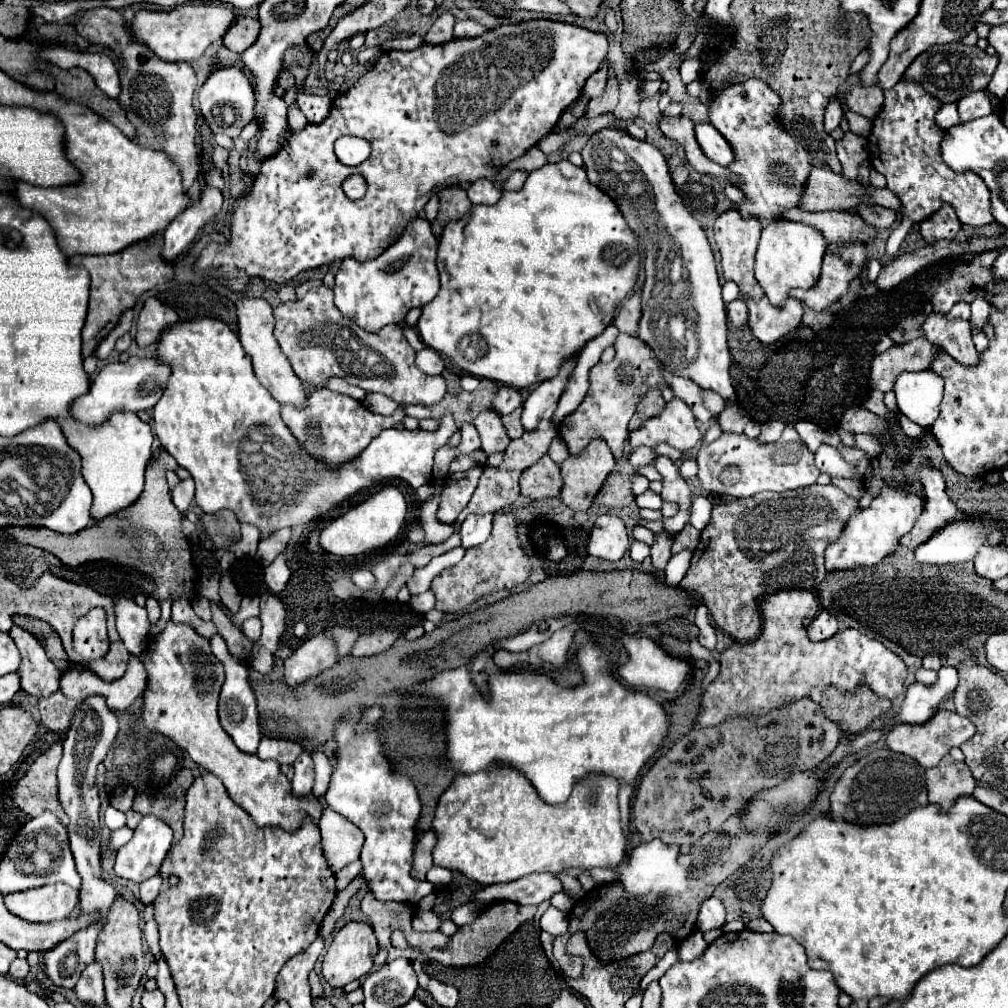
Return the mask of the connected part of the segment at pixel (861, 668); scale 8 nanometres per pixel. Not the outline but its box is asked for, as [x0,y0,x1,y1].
[696,590,906,726]

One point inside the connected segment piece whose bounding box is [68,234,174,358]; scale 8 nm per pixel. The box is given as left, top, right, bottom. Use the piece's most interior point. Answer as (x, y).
(118, 279)

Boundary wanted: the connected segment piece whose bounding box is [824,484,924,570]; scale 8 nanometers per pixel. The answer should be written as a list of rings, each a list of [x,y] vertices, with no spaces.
[[[882,486],[880,494],[868,508],[858,508],[846,522],[838,540],[828,544],[824,558],[826,570],[848,570],[856,566],[876,566],[884,556],[898,548],[900,536],[904,536],[924,510],[924,498],[902,486]]]

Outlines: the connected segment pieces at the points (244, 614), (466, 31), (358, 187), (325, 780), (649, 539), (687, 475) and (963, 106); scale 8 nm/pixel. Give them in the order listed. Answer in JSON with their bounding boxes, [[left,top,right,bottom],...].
[[230,596,260,628],[454,18,486,38],[344,174,366,200],[312,750,333,799],[632,526,654,546],[680,458,698,480],[956,90,992,122]]

